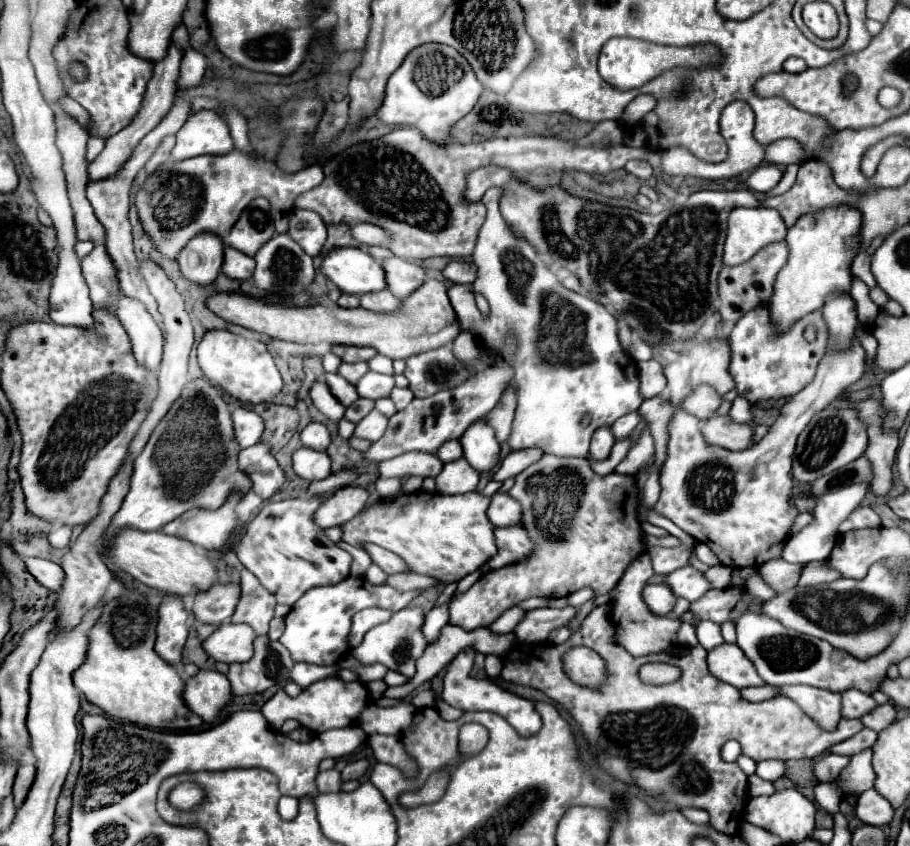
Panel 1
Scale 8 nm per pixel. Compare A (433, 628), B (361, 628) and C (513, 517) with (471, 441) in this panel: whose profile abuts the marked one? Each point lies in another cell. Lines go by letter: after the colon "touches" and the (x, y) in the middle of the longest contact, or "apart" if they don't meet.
A: apart
B: apart
C: apart

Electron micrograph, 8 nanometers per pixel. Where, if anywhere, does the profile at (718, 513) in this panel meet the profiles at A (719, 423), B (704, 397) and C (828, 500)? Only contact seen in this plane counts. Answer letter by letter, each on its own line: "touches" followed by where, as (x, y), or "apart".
A: touches (718, 445)
B: touches (689, 413)
C: touches (785, 545)

